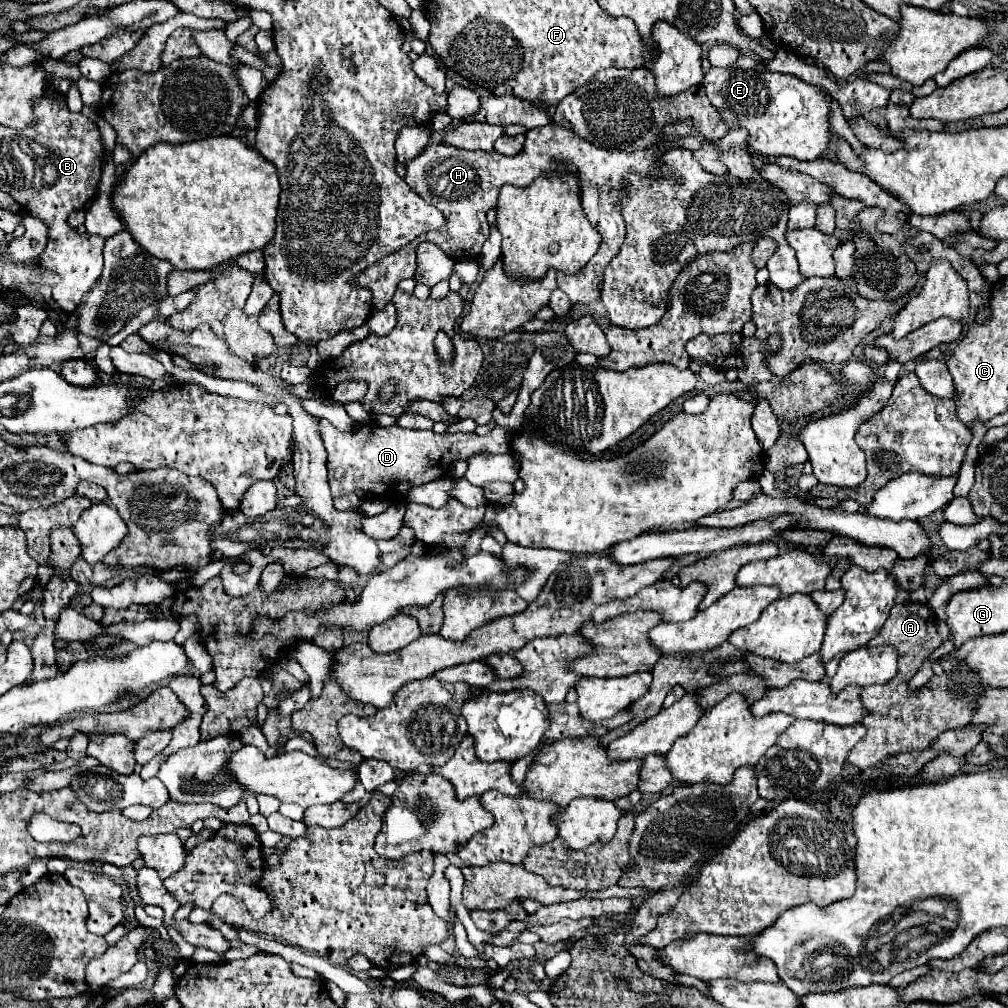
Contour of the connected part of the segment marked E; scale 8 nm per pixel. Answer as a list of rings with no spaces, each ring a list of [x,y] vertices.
[[[740,55],[738,61],[726,69],[710,67],[702,87],[730,129],[742,127],[750,133],[748,147],[752,147],[756,153],[814,161],[828,151],[832,139],[832,97],[824,87],[804,83],[794,75],[770,73],[764,63],[748,55]]]

